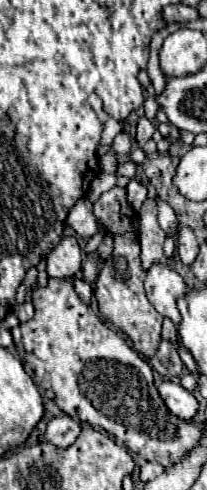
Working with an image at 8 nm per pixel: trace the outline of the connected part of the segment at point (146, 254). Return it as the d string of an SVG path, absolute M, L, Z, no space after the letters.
M149 195L139 209L139 245L143 269L149 269L153 263L163 261L163 241L165 233L157 223L157 197Z

